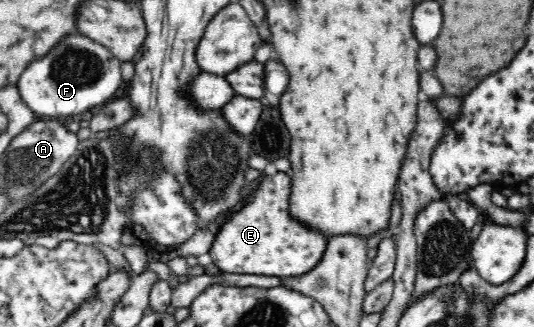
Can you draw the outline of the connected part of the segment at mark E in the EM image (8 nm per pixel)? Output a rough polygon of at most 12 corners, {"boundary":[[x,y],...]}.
{"boundary":[[291,174],[267,175],[209,253],[223,273],[299,276],[327,236],[289,214]]}

